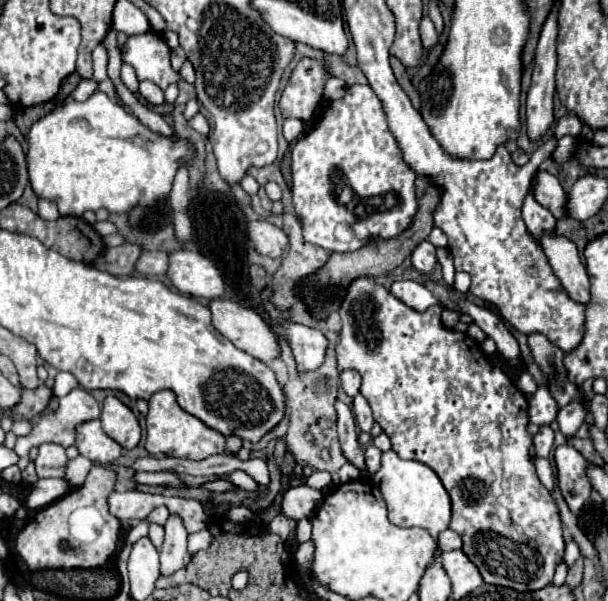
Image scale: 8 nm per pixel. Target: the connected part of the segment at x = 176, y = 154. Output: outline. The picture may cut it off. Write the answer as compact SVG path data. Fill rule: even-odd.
M95 91L91 99L83 103L71 101L33 123L27 133L27 145L29 181L35 195L39 199L51 199L59 207L61 215L75 217L81 217L89 209L97 211L101 207L109 213L125 213L135 205L153 205L157 199L169 195L179 163L187 163L193 153L185 141L171 141L153 133L101 91Z

